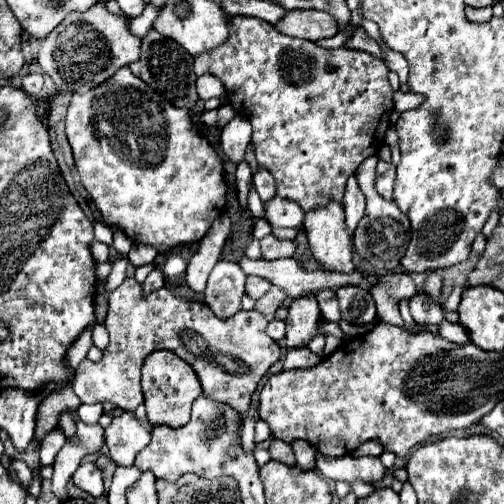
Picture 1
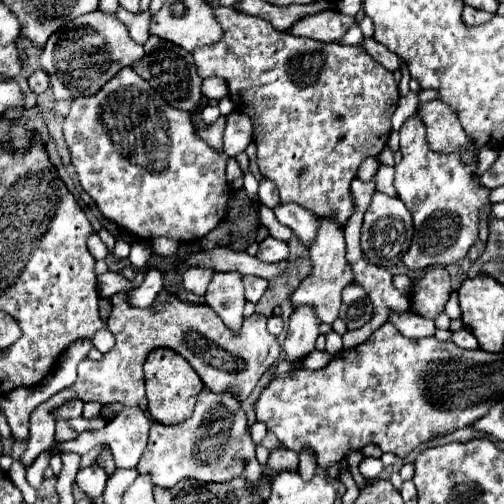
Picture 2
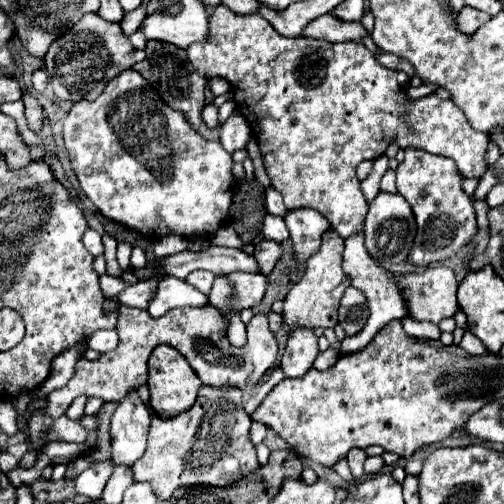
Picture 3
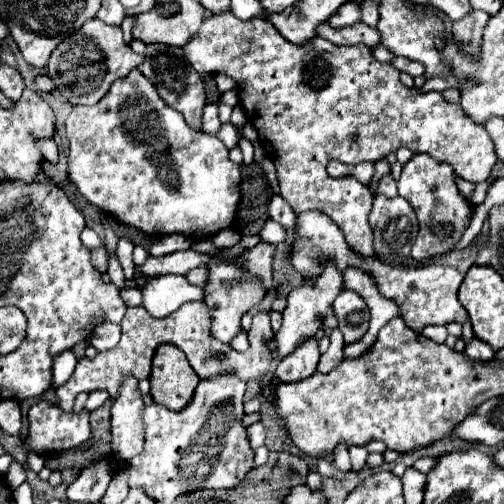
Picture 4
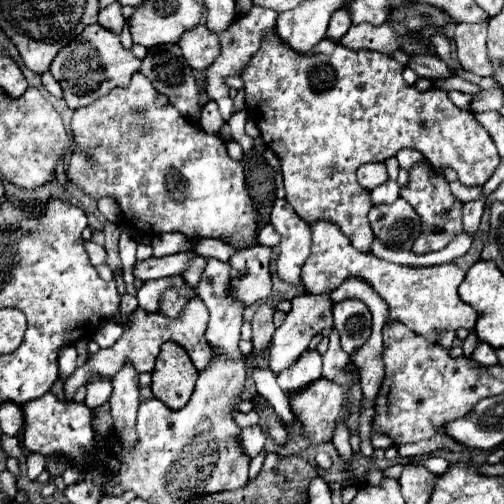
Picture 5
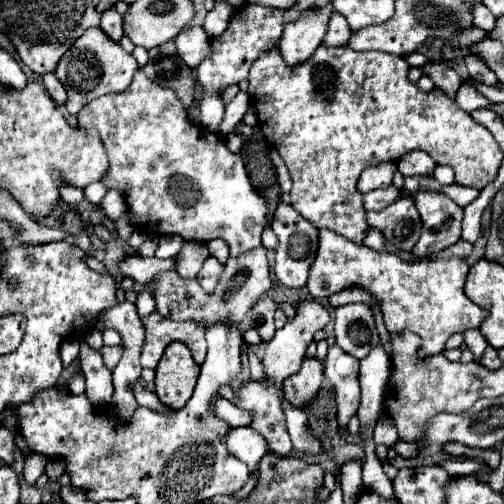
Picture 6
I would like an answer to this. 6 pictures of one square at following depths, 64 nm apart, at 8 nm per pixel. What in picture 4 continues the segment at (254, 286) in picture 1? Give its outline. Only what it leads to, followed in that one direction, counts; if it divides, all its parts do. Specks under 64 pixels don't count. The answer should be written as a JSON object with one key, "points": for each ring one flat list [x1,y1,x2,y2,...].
{"points":[[212,264,210,268,210,282,204,288,206,304,212,310,212,336,216,336,220,342,230,344,230,340,240,330,240,318,246,314,252,306,258,306,266,294,264,286,260,286,260,280,252,276,250,272,242,272,238,266,232,264]]}

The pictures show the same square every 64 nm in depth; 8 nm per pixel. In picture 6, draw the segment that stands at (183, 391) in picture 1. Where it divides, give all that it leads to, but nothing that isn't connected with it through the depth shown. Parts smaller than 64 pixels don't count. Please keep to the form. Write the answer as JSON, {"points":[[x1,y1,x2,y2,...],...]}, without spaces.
{"points":[[172,342,166,346,164,356,156,366,156,394,160,402,170,410,180,410,190,400,196,380,200,374,200,366,192,360,188,346,182,342]]}

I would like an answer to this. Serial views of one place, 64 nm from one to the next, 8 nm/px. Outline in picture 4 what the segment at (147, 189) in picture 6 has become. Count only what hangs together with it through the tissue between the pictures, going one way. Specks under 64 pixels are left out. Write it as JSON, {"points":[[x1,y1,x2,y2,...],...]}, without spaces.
{"points":[[132,70,124,80,116,80,94,106,72,106,66,120,66,134,70,142,68,172,72,182,88,202,112,214,122,224,146,234,184,234,190,238,208,238,234,224,234,212,240,202,240,166,226,156,226,146,216,136,192,130,180,112,166,106,152,82,138,70]]}

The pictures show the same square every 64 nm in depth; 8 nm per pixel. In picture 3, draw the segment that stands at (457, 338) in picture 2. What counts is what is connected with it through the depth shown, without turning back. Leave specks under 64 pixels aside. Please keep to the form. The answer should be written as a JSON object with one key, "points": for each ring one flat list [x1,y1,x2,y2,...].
{"points":[[468,330,464,332,464,336,462,336,462,340,460,340,460,346,462,346,466,352,470,352,470,354,484,354,484,352,488,352,488,350,484,348,484,344,482,344,476,336,472,336]]}

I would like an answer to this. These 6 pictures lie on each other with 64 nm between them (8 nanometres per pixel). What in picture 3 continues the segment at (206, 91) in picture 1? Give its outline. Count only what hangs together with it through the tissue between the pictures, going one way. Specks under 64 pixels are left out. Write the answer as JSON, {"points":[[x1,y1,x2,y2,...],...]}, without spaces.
{"points":[[210,78,208,86,210,86,210,92,214,96,222,96,222,94,226,94,230,90,230,84,224,78]]}

